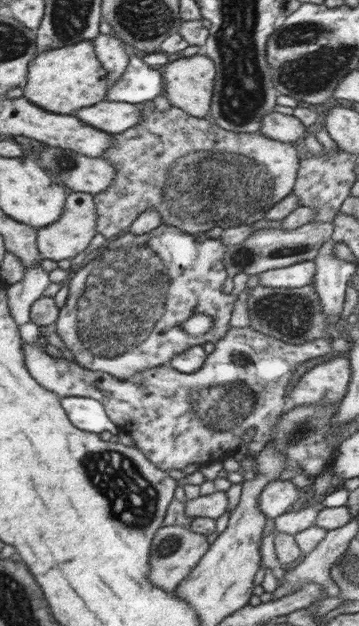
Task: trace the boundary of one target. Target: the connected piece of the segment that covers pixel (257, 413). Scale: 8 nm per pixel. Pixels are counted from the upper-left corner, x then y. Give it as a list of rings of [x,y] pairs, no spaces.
[[[234,327],[214,343],[215,350],[208,355],[201,368],[193,373],[177,371],[168,363],[163,366],[131,375],[129,379],[119,379],[104,371],[93,371],[87,367],[48,355],[42,347],[25,346],[27,364],[30,374],[44,388],[55,391],[64,398],[88,397],[103,404],[109,419],[127,435],[131,435],[139,445],[139,449],[147,451],[151,460],[163,471],[170,469],[183,470],[191,463],[200,465],[213,461],[222,461],[239,448],[247,430],[253,428],[255,437],[249,443],[249,453],[252,456],[261,453],[263,447],[273,438],[273,427],[278,423],[280,415],[286,409],[288,399],[285,389],[297,366],[308,359],[324,356],[332,351],[329,338],[317,338],[302,345],[292,345],[279,341],[274,337],[255,331],[249,327]]]

